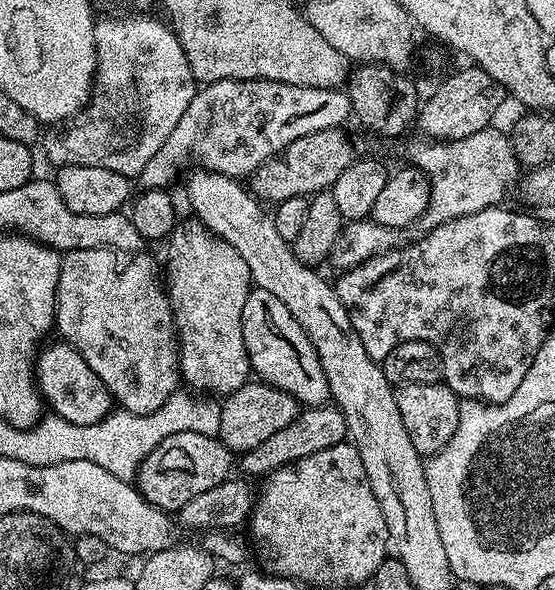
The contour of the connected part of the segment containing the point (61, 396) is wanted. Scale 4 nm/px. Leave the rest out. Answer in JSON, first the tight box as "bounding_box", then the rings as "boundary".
{"bounding_box":[35,340,113,424],"boundary":[[[56,340],[52,346],[47,344],[40,349],[39,356],[35,359],[35,381],[50,413],[69,420],[69,424],[97,424],[112,413],[113,399],[109,388],[67,342]]]}

